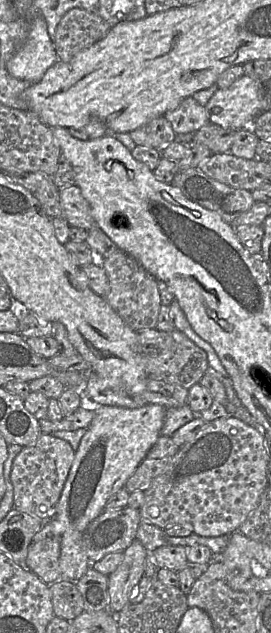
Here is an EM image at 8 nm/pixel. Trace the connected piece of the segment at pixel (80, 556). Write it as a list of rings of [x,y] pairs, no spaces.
[[[148,404],[133,409],[103,406],[95,411],[95,417],[75,451],[55,514],[60,523],[59,567],[62,579],[76,582],[90,567],[90,560],[83,549],[83,533],[89,523],[103,512],[110,497],[124,487],[156,443],[161,435],[166,410],[164,406]]]

